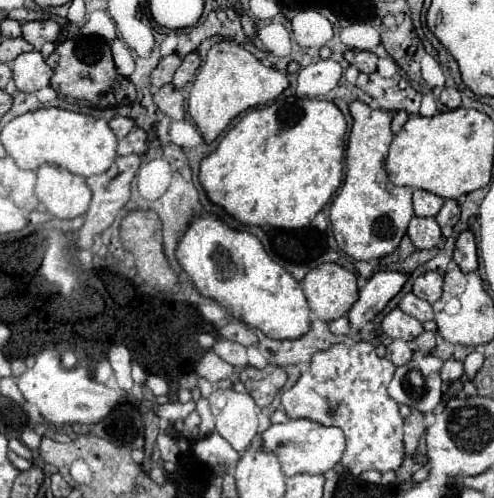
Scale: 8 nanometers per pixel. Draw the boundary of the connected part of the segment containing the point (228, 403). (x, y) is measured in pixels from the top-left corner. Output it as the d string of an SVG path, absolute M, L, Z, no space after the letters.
M217 388L209 396L217 432L237 450L243 452L259 432L257 404L251 394Z

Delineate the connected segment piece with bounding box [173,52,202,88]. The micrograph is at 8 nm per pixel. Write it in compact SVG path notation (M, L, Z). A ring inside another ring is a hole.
M197 52L187 54L187 56L183 58L183 64L179 66L179 70L175 72L173 86L175 86L175 88L185 88L185 86L193 80L193 76L197 74L197 70L199 70L201 62L202 60L199 58L199 54L197 54Z

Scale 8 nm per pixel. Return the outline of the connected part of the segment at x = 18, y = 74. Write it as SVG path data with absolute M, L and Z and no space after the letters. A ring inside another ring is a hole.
M37 50L19 54L11 62L11 68L13 68L13 80L21 92L37 92L49 86L53 74L53 70L45 64L43 54Z

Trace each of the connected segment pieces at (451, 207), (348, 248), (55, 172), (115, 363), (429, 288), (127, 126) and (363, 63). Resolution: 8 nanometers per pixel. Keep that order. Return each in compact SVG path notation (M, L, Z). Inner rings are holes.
M447 200L435 220L439 222L441 228L443 228L443 226L455 226L455 224L459 222L459 212L461 212L461 210L459 210L459 204L457 204L455 200Z
M363 102L349 104L353 126L347 144L347 172L345 182L331 202L329 220L337 246L351 258L369 262L371 258L385 258L395 252L401 238L407 232L413 218L413 190L397 188L389 182L385 172L385 158L393 140L391 114L385 110L373 110Z
M43 164L35 172L35 198L55 218L77 218L83 216L91 202L91 190L87 182L71 174L69 170Z
M117 344L109 350L107 354L107 360L111 362L113 370L115 370L115 380L117 380L117 386L121 390L131 390L133 388L133 378L131 378L131 354L125 346Z
M425 272L419 278L415 278L413 294L427 300L429 304L435 304L443 294L443 276L439 272Z
M115 116L115 118L111 118L109 120L109 128L113 130L113 134L121 140L121 138L125 138L129 132L131 132L131 128L135 126L135 122L131 120L131 118L123 118L123 116Z
M347 50L345 52L345 60L359 68L359 72L365 72L365 74L371 74L377 70L377 56L373 52L363 52L363 50Z

